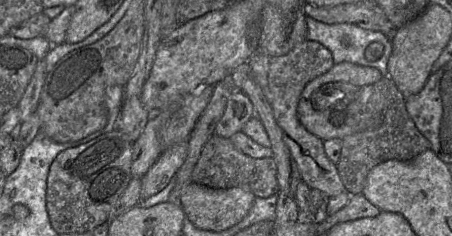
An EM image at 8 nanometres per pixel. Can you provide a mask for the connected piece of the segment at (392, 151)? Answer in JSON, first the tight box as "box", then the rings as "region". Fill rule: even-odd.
{"box":[337,77,431,194],"region":[[[388,77],[363,86],[350,104],[352,112],[360,114],[381,114],[382,123],[374,129],[357,132],[342,138],[342,150],[337,169],[346,190],[352,194],[363,194],[364,183],[369,171],[387,160],[410,160],[427,149],[431,149],[429,140],[418,130],[406,109],[406,97]]]}

